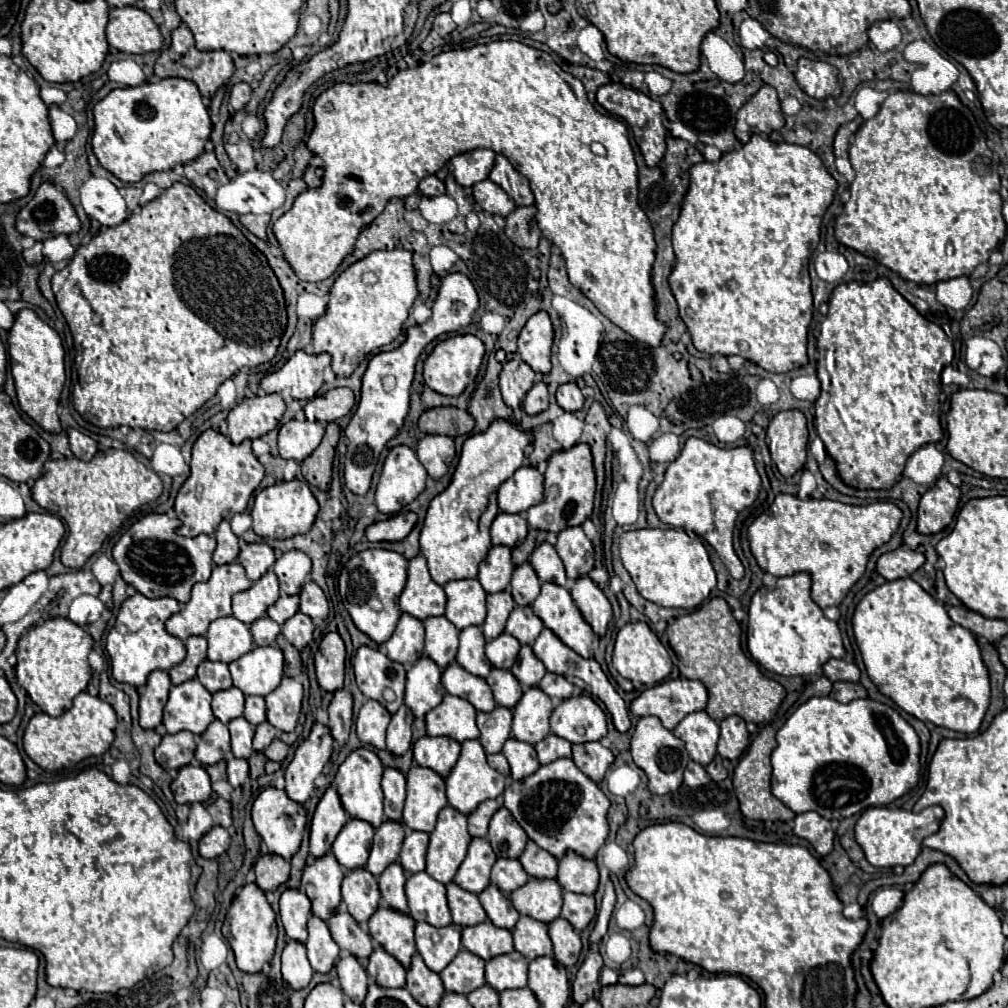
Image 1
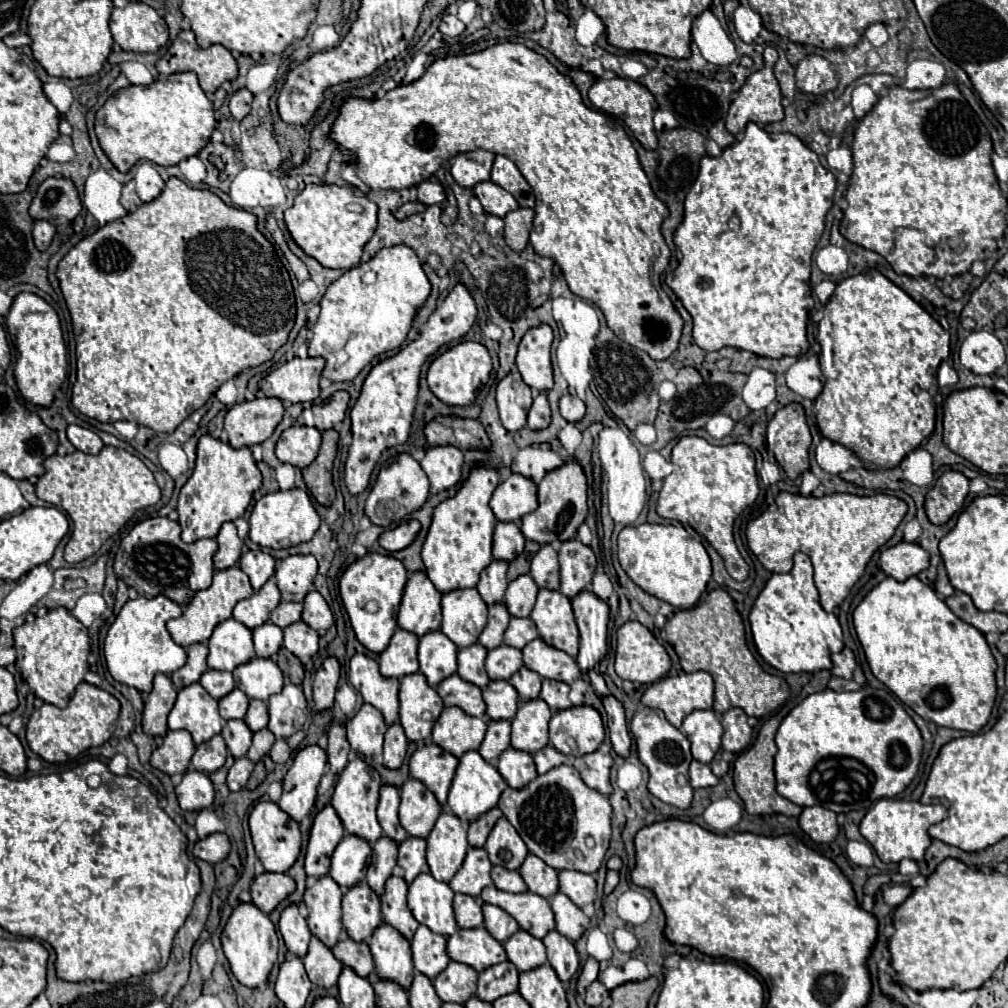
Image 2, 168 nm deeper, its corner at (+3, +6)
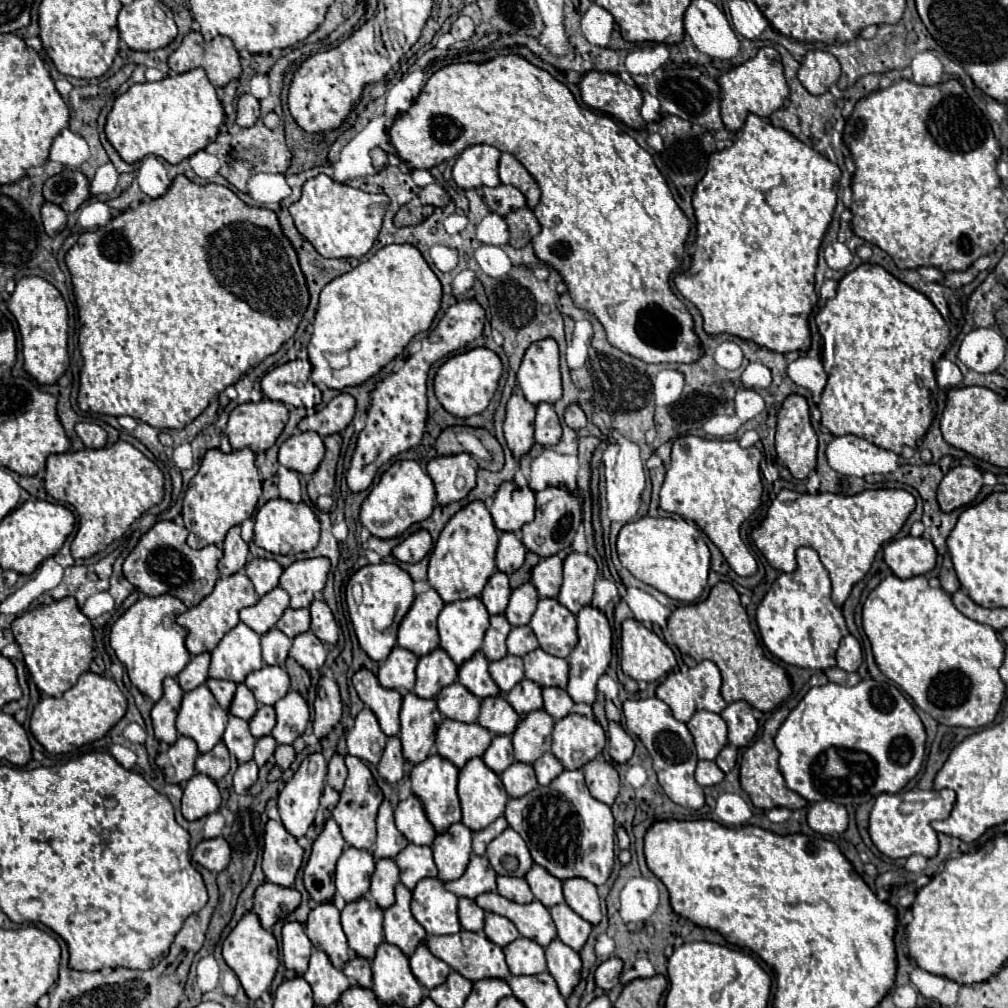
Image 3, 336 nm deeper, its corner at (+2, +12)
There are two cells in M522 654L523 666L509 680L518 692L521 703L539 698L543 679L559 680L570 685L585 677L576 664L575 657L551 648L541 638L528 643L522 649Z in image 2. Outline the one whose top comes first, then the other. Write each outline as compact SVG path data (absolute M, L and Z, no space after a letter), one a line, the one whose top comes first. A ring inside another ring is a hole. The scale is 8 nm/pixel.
M536 638L522 649L523 665L530 671L536 672L543 679L559 680L568 685L575 680L584 678L576 659L567 656L566 652L551 648Z
M522 666L518 672L510 678L509 682L518 692L519 701L521 703L529 703L529 700L537 700L541 692L540 678L536 672L530 671L526 666Z

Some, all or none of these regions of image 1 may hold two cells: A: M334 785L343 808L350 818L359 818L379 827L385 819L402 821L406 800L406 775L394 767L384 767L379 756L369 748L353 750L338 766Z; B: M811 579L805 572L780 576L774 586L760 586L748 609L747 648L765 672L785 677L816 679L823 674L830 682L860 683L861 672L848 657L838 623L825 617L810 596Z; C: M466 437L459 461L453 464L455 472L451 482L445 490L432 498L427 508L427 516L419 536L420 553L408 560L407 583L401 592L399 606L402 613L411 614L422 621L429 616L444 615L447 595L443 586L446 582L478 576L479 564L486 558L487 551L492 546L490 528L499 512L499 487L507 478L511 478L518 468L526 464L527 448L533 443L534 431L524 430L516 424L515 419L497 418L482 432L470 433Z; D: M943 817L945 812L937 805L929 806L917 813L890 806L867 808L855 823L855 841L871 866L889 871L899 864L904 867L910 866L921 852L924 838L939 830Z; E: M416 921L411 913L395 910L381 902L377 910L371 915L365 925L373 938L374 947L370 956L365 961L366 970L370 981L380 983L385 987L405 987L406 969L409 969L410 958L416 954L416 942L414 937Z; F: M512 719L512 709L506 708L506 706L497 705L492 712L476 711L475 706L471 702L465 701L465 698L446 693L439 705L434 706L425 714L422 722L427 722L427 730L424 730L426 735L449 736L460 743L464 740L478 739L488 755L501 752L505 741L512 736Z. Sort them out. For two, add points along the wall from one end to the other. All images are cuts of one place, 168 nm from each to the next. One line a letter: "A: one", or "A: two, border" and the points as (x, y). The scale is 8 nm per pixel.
A: two, border (383, 766), (380, 784), (383, 794), (383, 813), (386, 818)
B: two, border (848, 657), (830, 658), (821, 667), (823, 673)
C: two, border (420, 552), (426, 561), (428, 572), (442, 586)
D: one
E: two, border (375, 942), (380, 943), (405, 969)
F: two, border (476, 711), (475, 724), (479, 732), (478, 738)

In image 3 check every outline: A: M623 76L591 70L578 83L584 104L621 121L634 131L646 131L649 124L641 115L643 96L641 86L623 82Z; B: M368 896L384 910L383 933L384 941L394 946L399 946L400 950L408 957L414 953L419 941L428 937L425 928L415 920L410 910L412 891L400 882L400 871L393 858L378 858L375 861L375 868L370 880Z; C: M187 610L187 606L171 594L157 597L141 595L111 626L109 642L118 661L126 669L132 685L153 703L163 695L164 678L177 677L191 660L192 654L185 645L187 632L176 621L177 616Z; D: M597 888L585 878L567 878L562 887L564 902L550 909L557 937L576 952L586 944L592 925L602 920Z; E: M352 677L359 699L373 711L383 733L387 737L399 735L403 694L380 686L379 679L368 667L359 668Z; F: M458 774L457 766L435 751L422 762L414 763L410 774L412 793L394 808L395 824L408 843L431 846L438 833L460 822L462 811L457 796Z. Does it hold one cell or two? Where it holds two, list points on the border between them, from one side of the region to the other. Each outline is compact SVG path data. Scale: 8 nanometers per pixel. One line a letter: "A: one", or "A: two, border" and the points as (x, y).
A: one
B: two, border (399, 881), (394, 887), (394, 902), (384, 911)
C: one
D: two, border (564, 900), (576, 913), (592, 924)
E: one
F: two, border (411, 793), (422, 803), (426, 817), (437, 833)

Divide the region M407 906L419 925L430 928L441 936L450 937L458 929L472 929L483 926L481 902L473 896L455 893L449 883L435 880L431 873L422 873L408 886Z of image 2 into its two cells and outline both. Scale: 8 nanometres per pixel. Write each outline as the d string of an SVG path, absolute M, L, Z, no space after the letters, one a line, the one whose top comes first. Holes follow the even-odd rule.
M422 873L408 886L407 906L419 925L427 926L430 931L441 936L450 937L459 929L453 910L454 896L455 892L449 883L435 880L431 873Z
M455 893L453 910L459 929L472 929L483 926L483 911L478 898Z

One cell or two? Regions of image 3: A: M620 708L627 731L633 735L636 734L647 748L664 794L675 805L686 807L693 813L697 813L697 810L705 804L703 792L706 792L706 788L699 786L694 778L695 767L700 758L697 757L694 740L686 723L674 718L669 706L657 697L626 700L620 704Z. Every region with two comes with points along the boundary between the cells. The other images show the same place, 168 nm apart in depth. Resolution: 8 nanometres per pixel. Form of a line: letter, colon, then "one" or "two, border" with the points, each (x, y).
A: one

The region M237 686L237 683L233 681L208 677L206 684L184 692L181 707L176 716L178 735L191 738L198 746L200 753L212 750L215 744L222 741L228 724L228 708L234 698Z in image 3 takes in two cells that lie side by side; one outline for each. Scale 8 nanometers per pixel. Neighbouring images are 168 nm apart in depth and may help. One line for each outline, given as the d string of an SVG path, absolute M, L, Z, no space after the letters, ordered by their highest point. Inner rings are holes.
M208 677L208 680L206 680L206 686L209 687L209 690L211 690L211 693L215 696L216 702L219 702L224 710L228 710L237 690L237 683Z
M206 684L184 692L176 716L176 729L178 735L191 738L200 753L209 752L222 741L227 724L228 710L216 702Z

